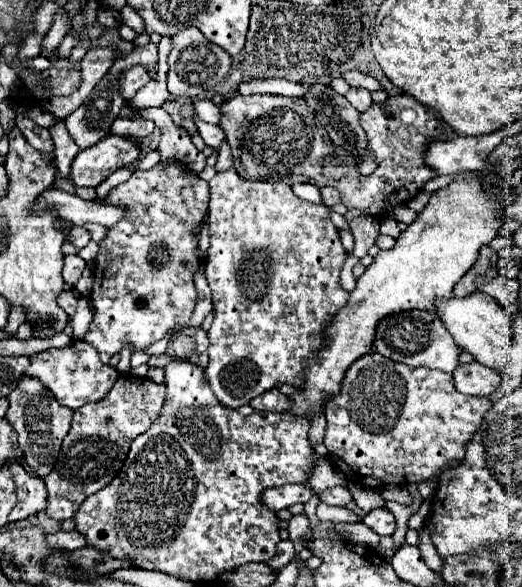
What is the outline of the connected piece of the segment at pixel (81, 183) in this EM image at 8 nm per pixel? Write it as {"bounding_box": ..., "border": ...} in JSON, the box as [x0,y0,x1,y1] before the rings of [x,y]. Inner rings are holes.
{"bounding_box":[71,135,139,187],"border":[[[107,135],[99,145],[77,153],[71,165],[71,181],[75,187],[97,187],[115,169],[131,165],[137,157],[139,145],[133,139]]]}

